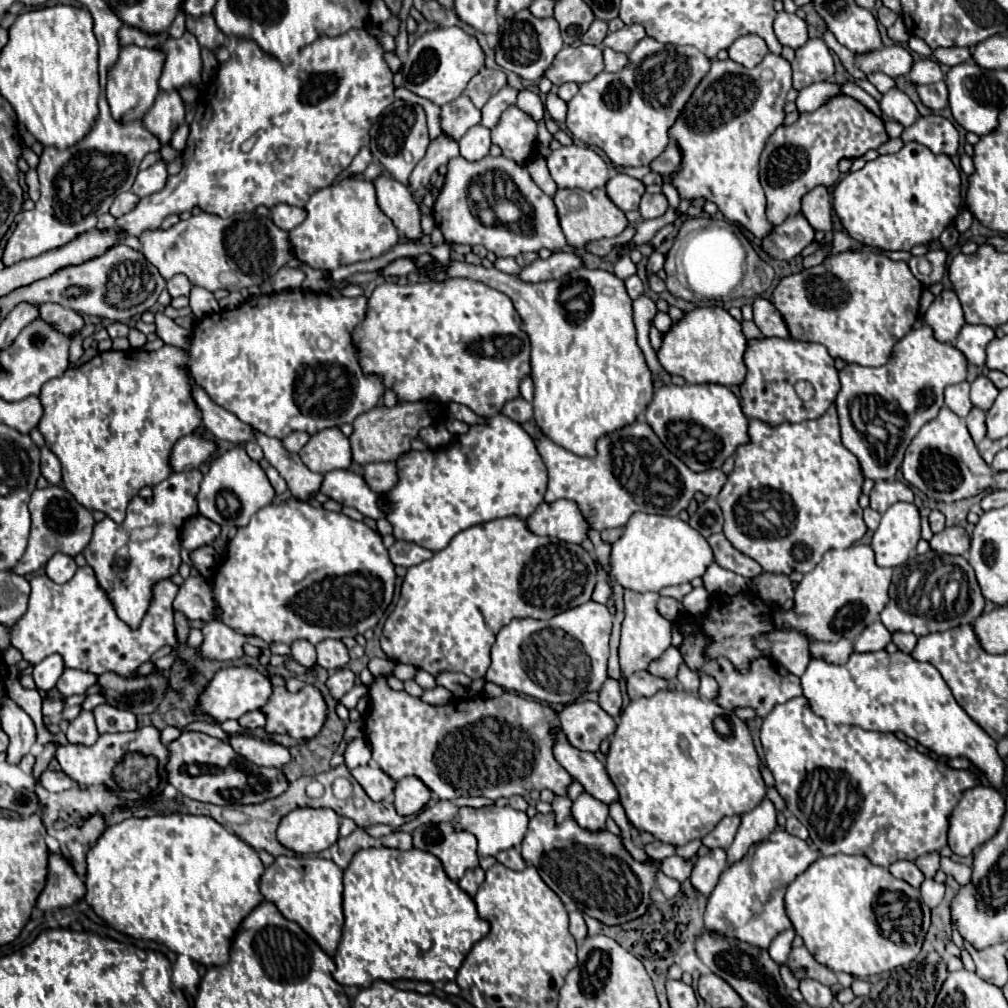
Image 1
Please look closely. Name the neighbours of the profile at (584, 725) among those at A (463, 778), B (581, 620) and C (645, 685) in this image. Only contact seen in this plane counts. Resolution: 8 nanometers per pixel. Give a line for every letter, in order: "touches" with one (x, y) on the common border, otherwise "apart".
A: touches (559, 718)
B: touches (566, 704)
C: apart

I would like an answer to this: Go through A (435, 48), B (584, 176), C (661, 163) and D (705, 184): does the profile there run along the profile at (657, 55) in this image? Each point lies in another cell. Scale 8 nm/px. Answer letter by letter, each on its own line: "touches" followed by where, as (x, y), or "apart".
A: apart
B: touches (592, 148)
C: touches (659, 154)
D: touches (686, 101)

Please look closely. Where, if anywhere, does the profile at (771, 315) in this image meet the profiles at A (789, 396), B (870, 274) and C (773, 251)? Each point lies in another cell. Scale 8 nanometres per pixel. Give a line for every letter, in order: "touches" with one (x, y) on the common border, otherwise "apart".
A: touches (777, 337)
B: touches (780, 314)
C: apart

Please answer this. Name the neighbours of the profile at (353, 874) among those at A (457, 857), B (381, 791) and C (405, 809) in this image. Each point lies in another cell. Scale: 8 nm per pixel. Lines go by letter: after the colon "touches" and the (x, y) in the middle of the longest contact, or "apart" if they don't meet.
A: touches (439, 861)
B: apart
C: apart

